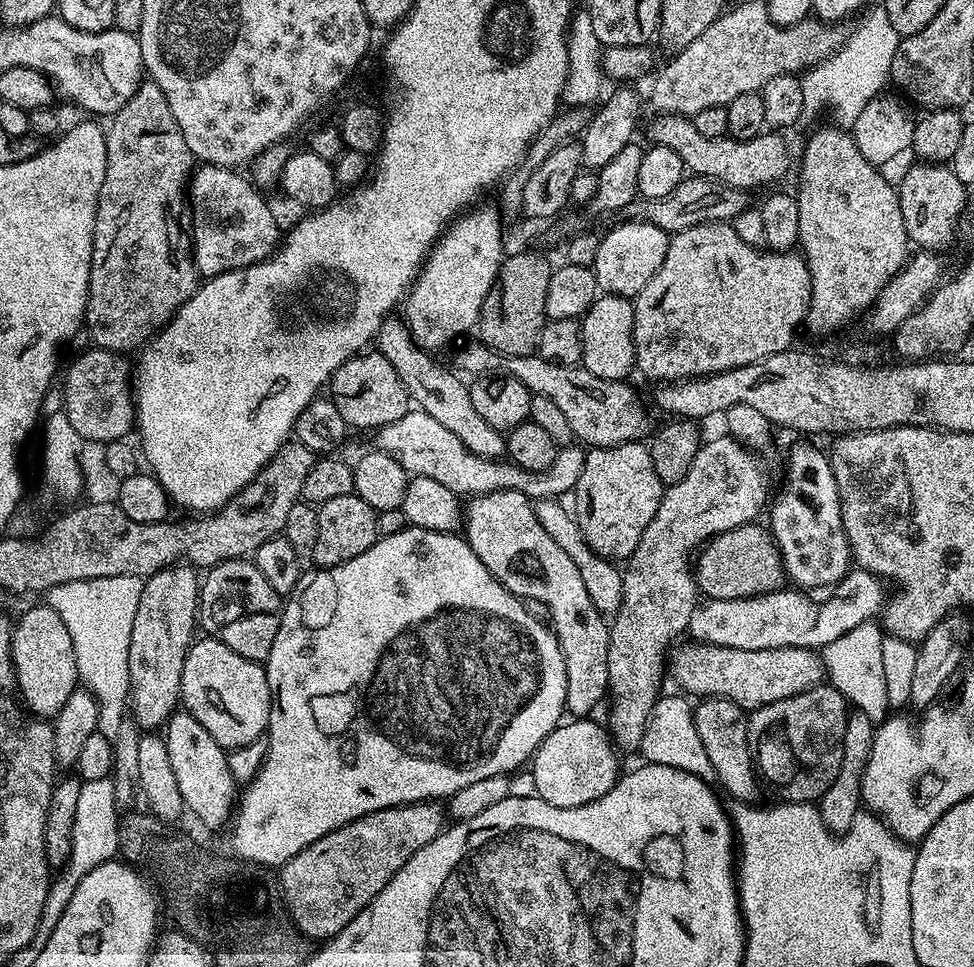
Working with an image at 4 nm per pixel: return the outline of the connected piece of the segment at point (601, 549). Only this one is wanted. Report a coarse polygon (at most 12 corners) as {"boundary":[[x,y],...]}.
{"boundary":[[647,443],[588,448],[574,515],[627,561],[665,487]]}

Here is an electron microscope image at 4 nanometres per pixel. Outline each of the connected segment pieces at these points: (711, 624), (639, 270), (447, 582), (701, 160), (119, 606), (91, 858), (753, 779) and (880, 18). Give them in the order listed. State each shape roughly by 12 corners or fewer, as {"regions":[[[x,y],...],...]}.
{"regions":[[[851,569],[822,604],[794,588],[705,599],[691,639],[822,650],[873,621],[880,577]],[[627,219],[600,236],[601,293],[634,298],[662,266],[670,236]],[[463,535],[305,571],[231,855],[525,767],[555,632]],[[689,117],[649,126],[691,175],[771,189],[788,172],[780,134],[698,134]],[[139,576],[48,589],[79,683],[115,738],[130,708]],[[111,779],[83,781],[70,858],[51,881],[37,941],[78,882],[121,851]],[[724,697],[695,705],[717,785],[755,801],[759,779],[745,709]],[[882,6],[800,76],[805,117],[848,130],[885,91],[902,38]]]}

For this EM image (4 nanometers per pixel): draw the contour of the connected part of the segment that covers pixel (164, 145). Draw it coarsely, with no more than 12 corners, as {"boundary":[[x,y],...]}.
{"boundary":[[145,79],[107,125],[84,324],[128,354],[196,292],[194,157]]}

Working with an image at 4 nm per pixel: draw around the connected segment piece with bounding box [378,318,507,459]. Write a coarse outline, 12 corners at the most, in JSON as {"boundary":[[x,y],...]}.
{"boundary":[[403,319],[378,351],[411,403],[466,450],[501,459],[505,437],[478,415],[469,385],[413,340]]}

